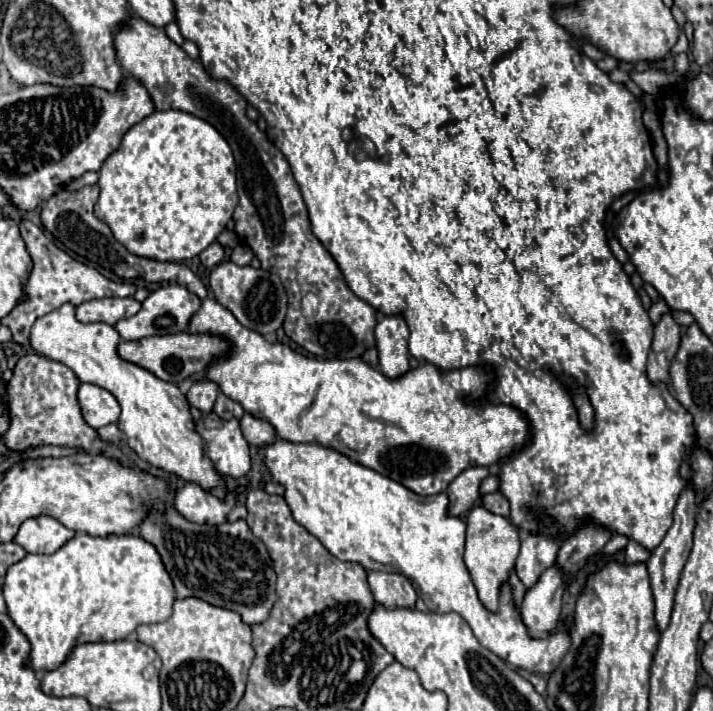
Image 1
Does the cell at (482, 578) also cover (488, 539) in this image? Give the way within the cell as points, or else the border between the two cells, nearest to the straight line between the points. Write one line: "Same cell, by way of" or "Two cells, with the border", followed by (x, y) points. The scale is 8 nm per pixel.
Same cell, by way of (486, 559)

